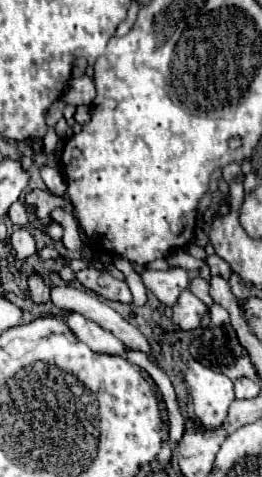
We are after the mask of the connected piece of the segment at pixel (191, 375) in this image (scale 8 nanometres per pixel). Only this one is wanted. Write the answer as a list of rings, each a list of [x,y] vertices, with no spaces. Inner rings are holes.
[[[191,359],[183,371],[183,381],[187,385],[189,405],[193,407],[195,419],[205,429],[221,427],[227,419],[229,405],[235,401],[231,379]]]

